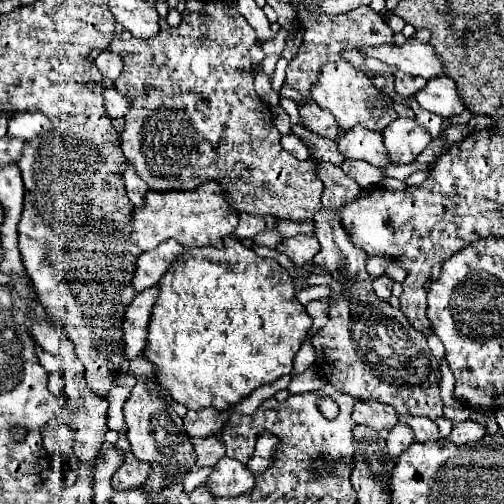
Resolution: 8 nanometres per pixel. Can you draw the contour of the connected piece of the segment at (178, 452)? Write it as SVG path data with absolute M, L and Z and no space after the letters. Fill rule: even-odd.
M140 353L136 359L130 361L128 373L136 377L136 385L130 393L130 399L124 403L124 417L128 425L128 441L132 445L134 455L140 461L148 461L156 469L156 473L152 475L152 479L146 481L144 487L148 491L158 491L164 485L170 485L176 475L190 471L190 467L196 463L196 453L190 443L190 437L184 430L183 421L178 417L178 413L174 413L172 405L160 393L148 389L148 383L158 385L158 379L156 379L156 367L150 365L144 357L146 355Z

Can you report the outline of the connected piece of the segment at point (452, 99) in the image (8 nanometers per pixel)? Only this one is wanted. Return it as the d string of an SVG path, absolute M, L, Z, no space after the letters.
M436 77L436 81L428 81L424 89L416 93L416 101L430 113L436 113L444 119L452 119L466 109L466 103L456 91L456 81L450 77Z

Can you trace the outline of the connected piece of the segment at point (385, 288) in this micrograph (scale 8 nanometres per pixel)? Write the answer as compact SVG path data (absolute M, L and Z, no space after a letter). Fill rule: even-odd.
M380 275L380 277L376 277L372 285L374 285L374 291L376 291L376 295L378 295L382 301L388 301L388 299L390 299L394 281L392 281L388 275Z

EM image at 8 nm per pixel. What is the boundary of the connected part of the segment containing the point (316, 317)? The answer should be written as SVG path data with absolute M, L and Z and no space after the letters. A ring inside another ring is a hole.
M310 301L308 305L306 305L306 311L308 311L308 315L312 317L312 321L314 321L314 325L312 325L312 329L322 329L324 325L326 325L326 309L328 309L328 303L326 301Z

